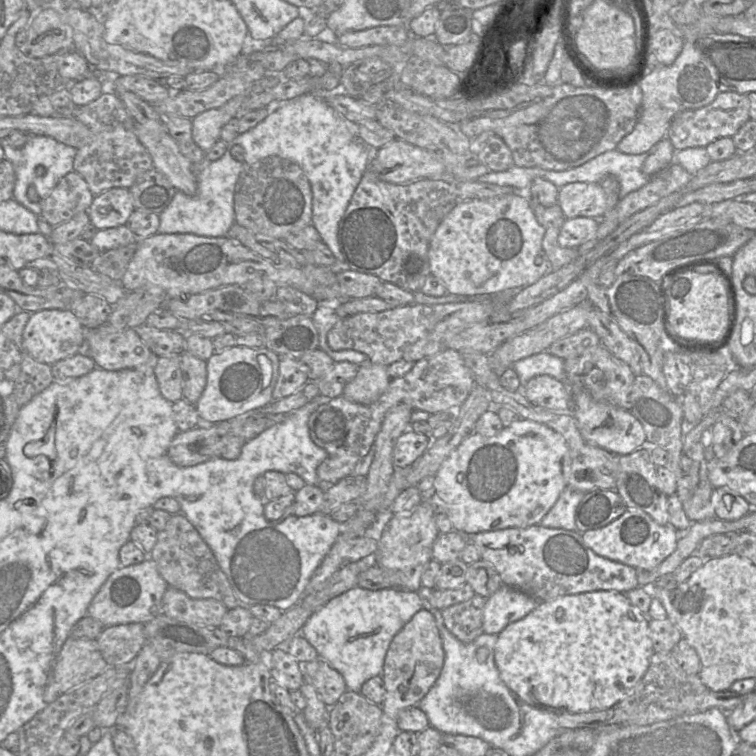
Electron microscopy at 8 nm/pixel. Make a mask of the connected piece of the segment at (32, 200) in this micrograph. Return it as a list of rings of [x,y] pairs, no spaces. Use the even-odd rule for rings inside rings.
[[[28,135],[24,146],[20,148],[7,144],[5,140],[1,140],[1,145],[4,149],[5,159],[11,161],[15,167],[16,182],[12,199],[15,199],[39,217],[39,233],[48,236],[54,227],[40,218],[41,205],[36,202],[40,202],[40,199],[46,199],[59,180],[73,171],[73,162],[77,149],[61,143],[52,137],[42,135]],[[38,166],[45,168],[46,173],[44,176],[37,175],[36,168]]]

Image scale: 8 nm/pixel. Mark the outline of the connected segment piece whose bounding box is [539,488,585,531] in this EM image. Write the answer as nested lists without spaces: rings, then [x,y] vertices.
[[[566,488],[539,524],[547,528],[576,531],[575,510],[584,494],[584,492]]]

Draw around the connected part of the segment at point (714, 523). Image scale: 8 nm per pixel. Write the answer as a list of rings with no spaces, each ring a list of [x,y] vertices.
[[[752,515],[736,521],[718,518],[705,519],[692,523],[684,531],[677,530],[677,546],[675,551],[652,570],[637,570],[638,587],[654,583],[660,576],[672,574],[680,564],[696,550],[701,541],[715,534],[742,533],[752,524]]]

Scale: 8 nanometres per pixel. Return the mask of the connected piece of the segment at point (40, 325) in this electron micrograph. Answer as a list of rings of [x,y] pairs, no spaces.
[[[47,309],[31,313],[23,332],[23,347],[35,360],[52,365],[85,350],[85,328],[72,310]]]

